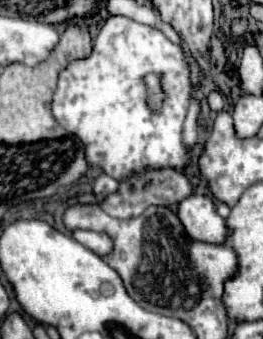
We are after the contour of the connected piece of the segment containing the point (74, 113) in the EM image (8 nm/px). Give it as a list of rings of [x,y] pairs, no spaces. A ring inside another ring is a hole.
[[[109,16],[93,42],[93,52],[85,58],[87,62],[83,58],[73,60],[59,74],[59,86],[53,94],[51,112],[53,118],[59,122],[59,126],[79,136],[79,140],[85,146],[87,164],[103,170],[117,182],[121,182],[131,174],[143,174],[149,170],[161,170],[161,168],[185,170],[185,166],[193,156],[193,148],[185,146],[181,138],[183,122],[191,104],[191,70],[189,64],[185,62],[183,48],[179,44],[173,44],[161,30],[153,26],[137,24],[125,16]],[[147,72],[159,74],[161,78],[159,82],[161,90],[165,92],[165,100],[159,114],[153,114],[145,102],[145,84],[141,76],[145,76]]]

